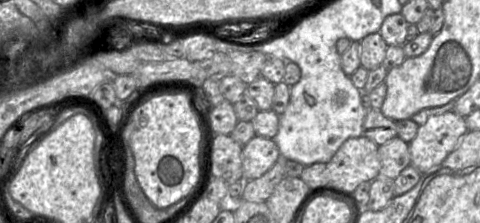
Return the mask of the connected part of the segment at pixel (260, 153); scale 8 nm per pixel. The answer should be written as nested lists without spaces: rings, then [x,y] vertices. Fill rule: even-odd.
[[[255,135],[242,148],[243,179],[250,181],[265,174],[281,158],[271,138]]]

